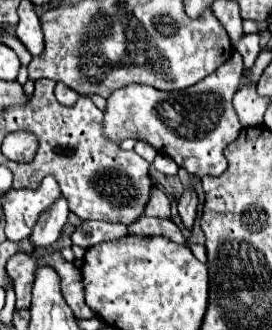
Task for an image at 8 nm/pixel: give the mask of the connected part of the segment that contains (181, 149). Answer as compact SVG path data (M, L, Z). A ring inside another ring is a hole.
M235 51L227 63L223 63L207 79L187 87L183 91L157 91L147 85L129 85L115 91L107 99L103 115L103 133L115 143L123 139L141 139L153 145L159 153L169 155L179 167L191 175L221 175L227 169L223 149L239 135L241 125L235 117L231 99L239 87L243 73L243 57Z

